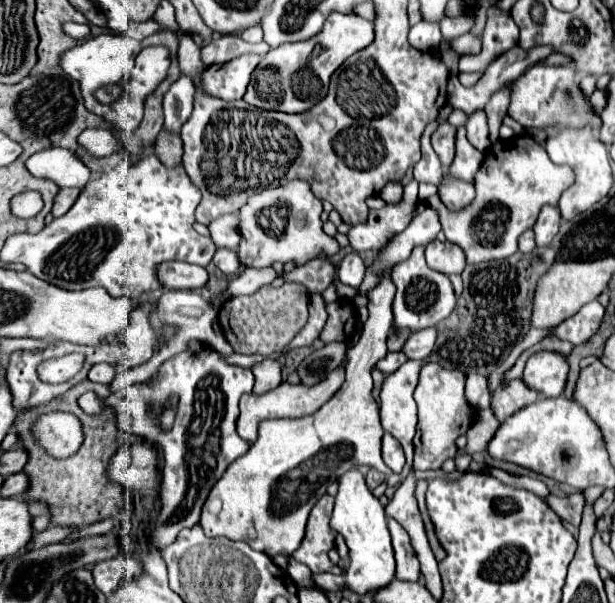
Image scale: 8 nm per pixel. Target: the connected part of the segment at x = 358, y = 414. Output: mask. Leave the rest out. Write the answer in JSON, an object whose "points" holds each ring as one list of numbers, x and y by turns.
{"points":[[391,271,383,273,383,277,379,279,379,283,367,293,369,297,369,319,363,325,363,335,361,339,349,347,347,353,347,379,341,385,341,389,315,413,303,419,279,419,279,421,267,421,267,423,259,423,257,429,257,441,251,445,251,449,235,459,225,473,221,475,221,479,215,483,215,487,211,487,209,497,201,509,201,519,199,525,203,527,205,535,209,537,227,537,233,541,245,541,251,549,255,551,263,551,269,557,275,555,283,555,288,559,289,566,287,573,291,579,297,583,297,587,315,587,311,585,310,569,291,557,291,553,299,547,299,543,303,541,305,535,305,523,307,523,307,515,313,509,313,505,323,497,323,493,327,491,327,487,331,483,335,483,337,475,343,475,343,471,349,471,351,467,359,467,359,465,369,465,375,467,379,471,383,471,385,475,391,475,391,471,385,467,383,459,381,459,381,437,383,437,383,427,379,423,379,409,377,403,371,395,373,389,373,379,371,379,371,369,375,367,375,363,387,355,387,335,391,331,391,299,395,295,395,285,391,281]]}

